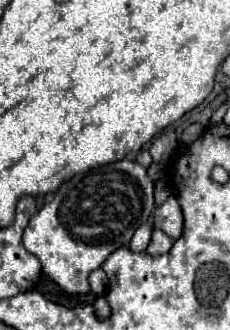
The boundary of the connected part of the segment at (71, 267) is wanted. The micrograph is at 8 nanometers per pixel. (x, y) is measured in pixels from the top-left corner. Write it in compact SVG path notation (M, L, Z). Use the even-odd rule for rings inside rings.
M120 159L116 163L108 163L96 167L88 173L78 173L54 193L52 201L46 203L24 229L24 247L36 255L42 263L42 271L56 283L60 289L72 295L88 295L88 275L98 269L110 253L118 247L128 245L134 231L150 217L154 209L154 183L146 175L146 169L140 163L132 163L128 159Z

